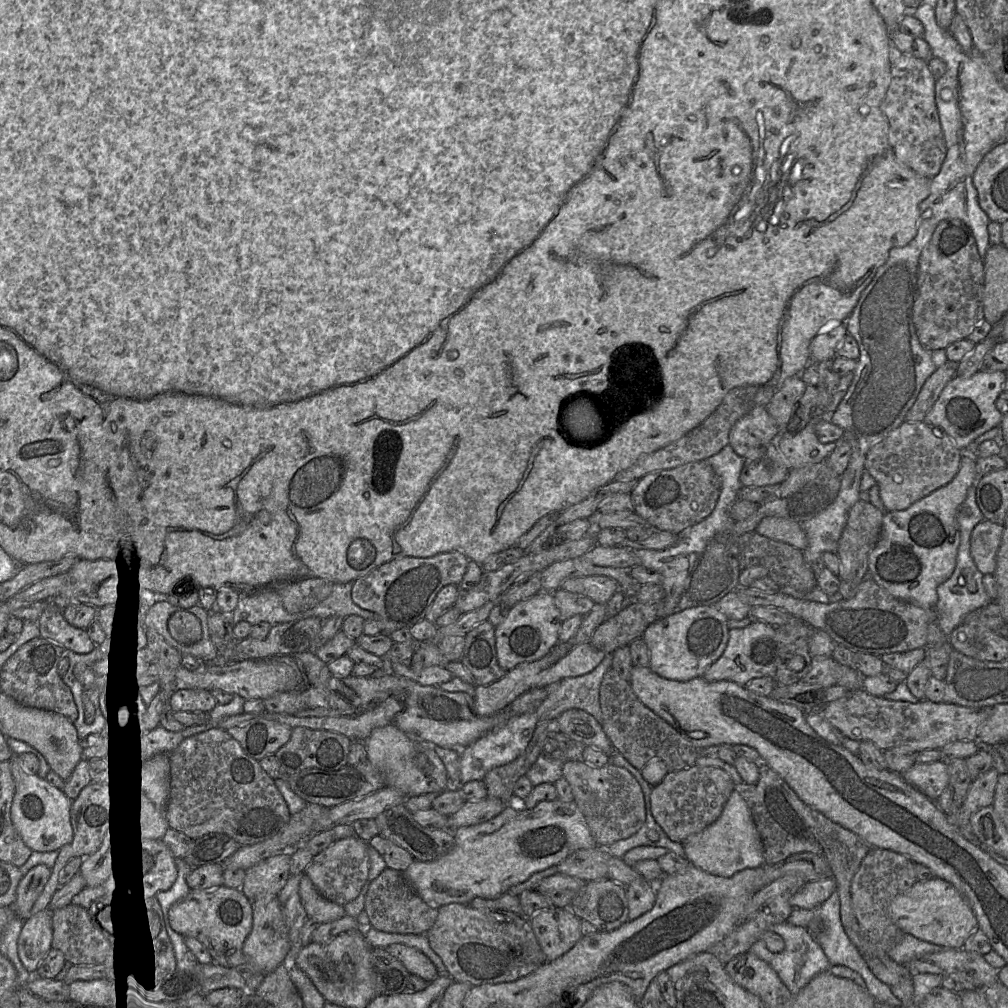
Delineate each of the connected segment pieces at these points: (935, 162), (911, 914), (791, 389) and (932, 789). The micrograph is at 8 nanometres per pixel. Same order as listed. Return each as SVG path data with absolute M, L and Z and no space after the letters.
M895 55L891 83L881 110L889 123L889 143L897 160L917 174L932 179L946 157L946 144L935 102L935 82L927 61L907 55Z
M936 877L925 882L917 881L910 889L897 895L888 912L893 923L904 933L943 949L962 949L968 937L979 929L975 914L957 889Z
M800 376L789 378L767 404L769 414L774 418L781 431L787 428L806 388L807 384Z
M948 763L915 764L901 776L929 799L936 801L949 782Z

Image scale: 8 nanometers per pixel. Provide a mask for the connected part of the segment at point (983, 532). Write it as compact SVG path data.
M983 519L972 530L970 553L976 567L984 575L995 572L996 556L1003 530L1003 524L997 524L987 519Z

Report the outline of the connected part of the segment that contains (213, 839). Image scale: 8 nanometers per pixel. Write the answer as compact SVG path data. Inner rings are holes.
M212 832L194 839L192 848L183 857L183 861L195 869L206 864L223 864L241 845L230 836Z

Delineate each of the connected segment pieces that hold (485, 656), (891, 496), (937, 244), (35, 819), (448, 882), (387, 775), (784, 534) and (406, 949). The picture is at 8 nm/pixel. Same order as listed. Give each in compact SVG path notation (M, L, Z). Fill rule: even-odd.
M489 620L476 625L465 635L460 661L473 674L478 686L490 685L507 674L498 664L495 627Z
M924 421L904 422L867 453L865 471L876 481L886 511L905 510L947 485L958 473L962 451L939 428Z
M959 219L942 220L922 250L918 264L918 296L913 322L925 349L946 349L971 334L984 319L984 281L983 259L970 227Z
M16 756L9 762L15 782L15 794L11 805L11 820L15 830L32 851L58 851L73 838L70 820L72 800L62 789L52 786L44 778L37 774L27 774Z
M559 799L538 803L528 809L512 800L494 818L477 825L454 830L455 846L442 858L422 862L414 860L403 876L422 900L437 908L451 904L469 904L477 897L495 898L530 876L557 866L570 854L598 847L579 807Z
M394 723L374 729L365 740L368 761L382 772L386 786L401 791L405 797L427 793L442 793L447 788L448 777L441 758L435 751L435 744L410 737Z
M765 517L755 531L772 540L790 544L801 551L804 551L808 545L806 534L801 525L786 518Z
M396 943L389 945L385 950L402 962L410 974L420 976L429 983L439 977L433 962L416 948Z

